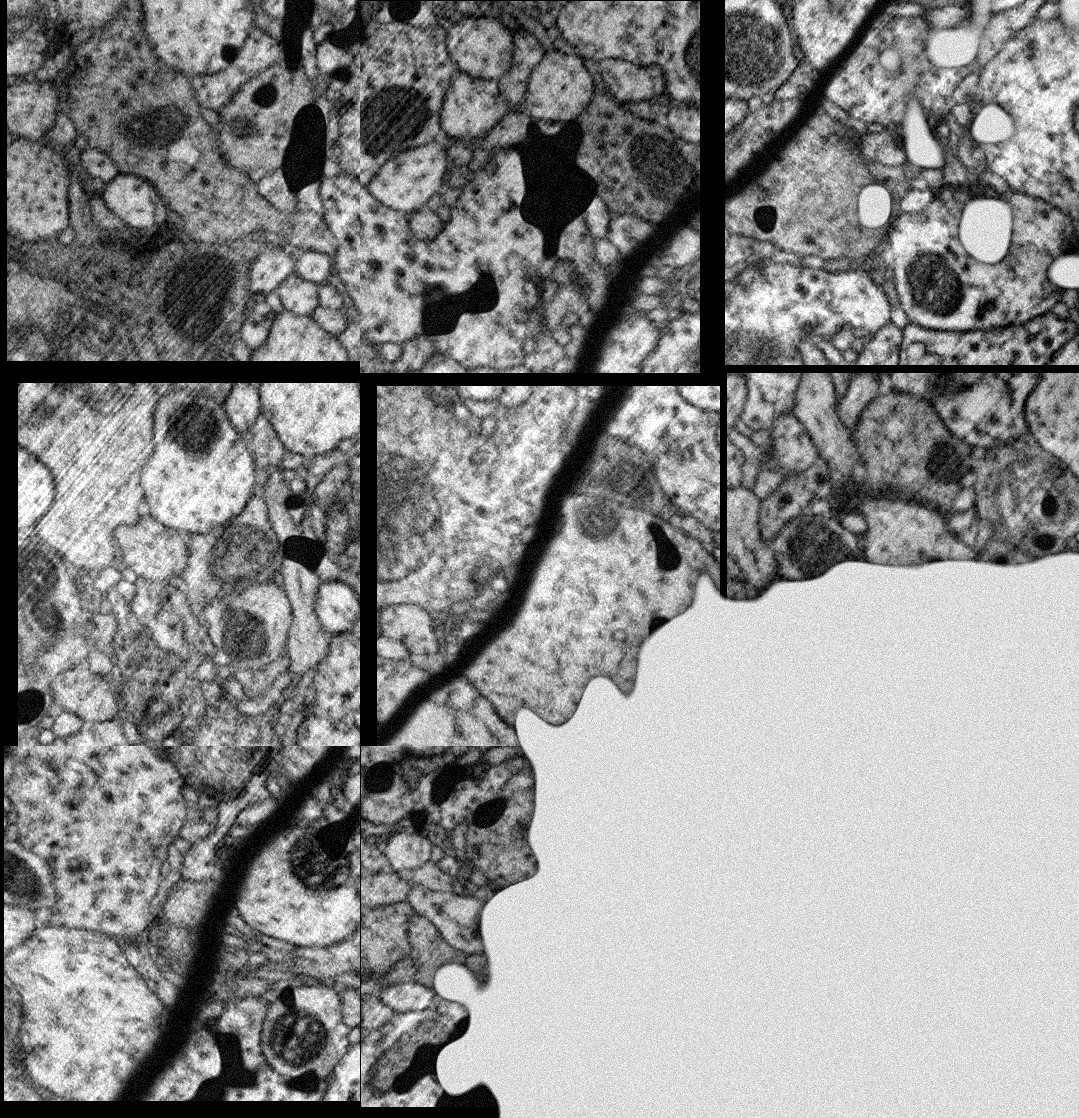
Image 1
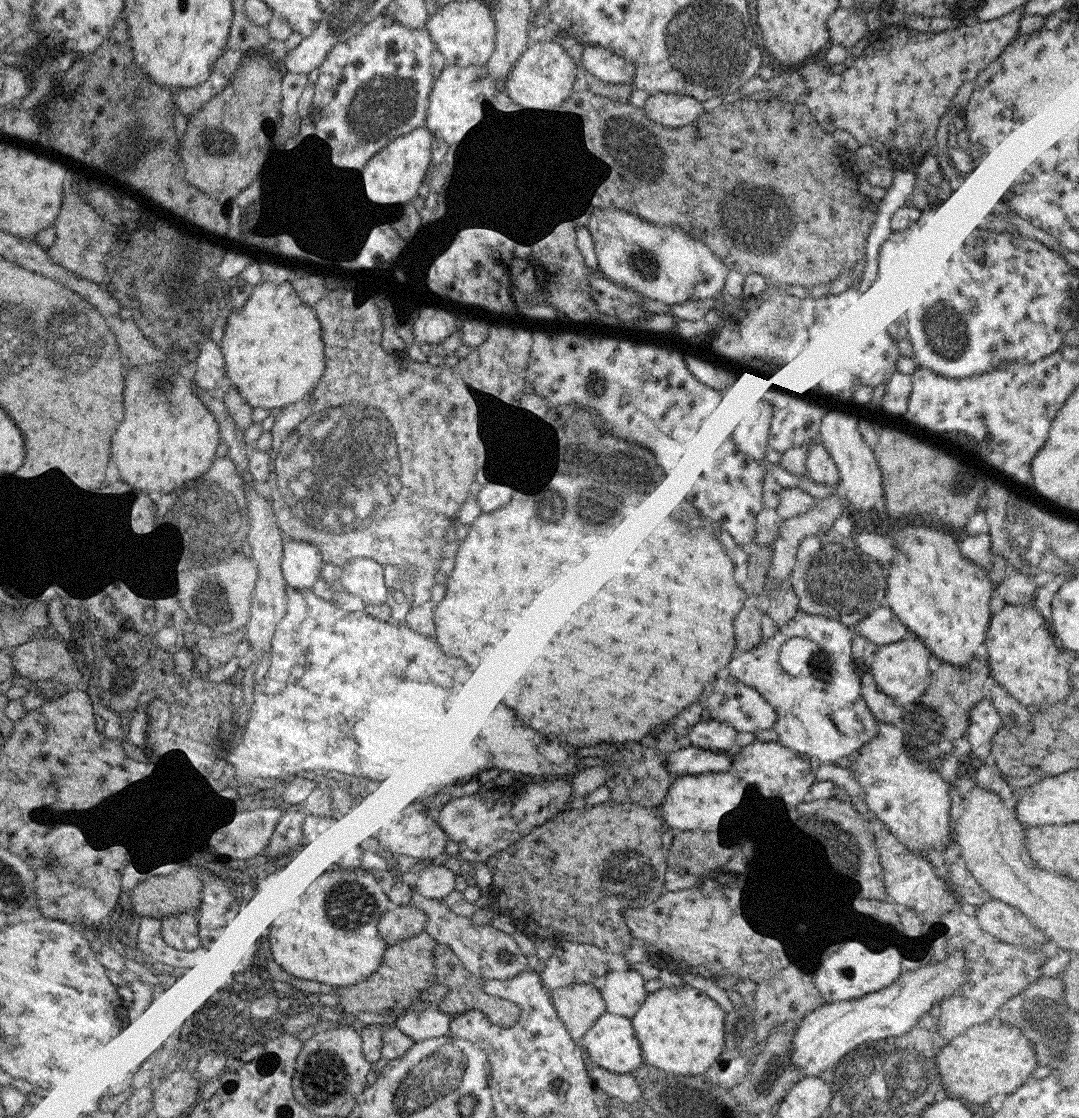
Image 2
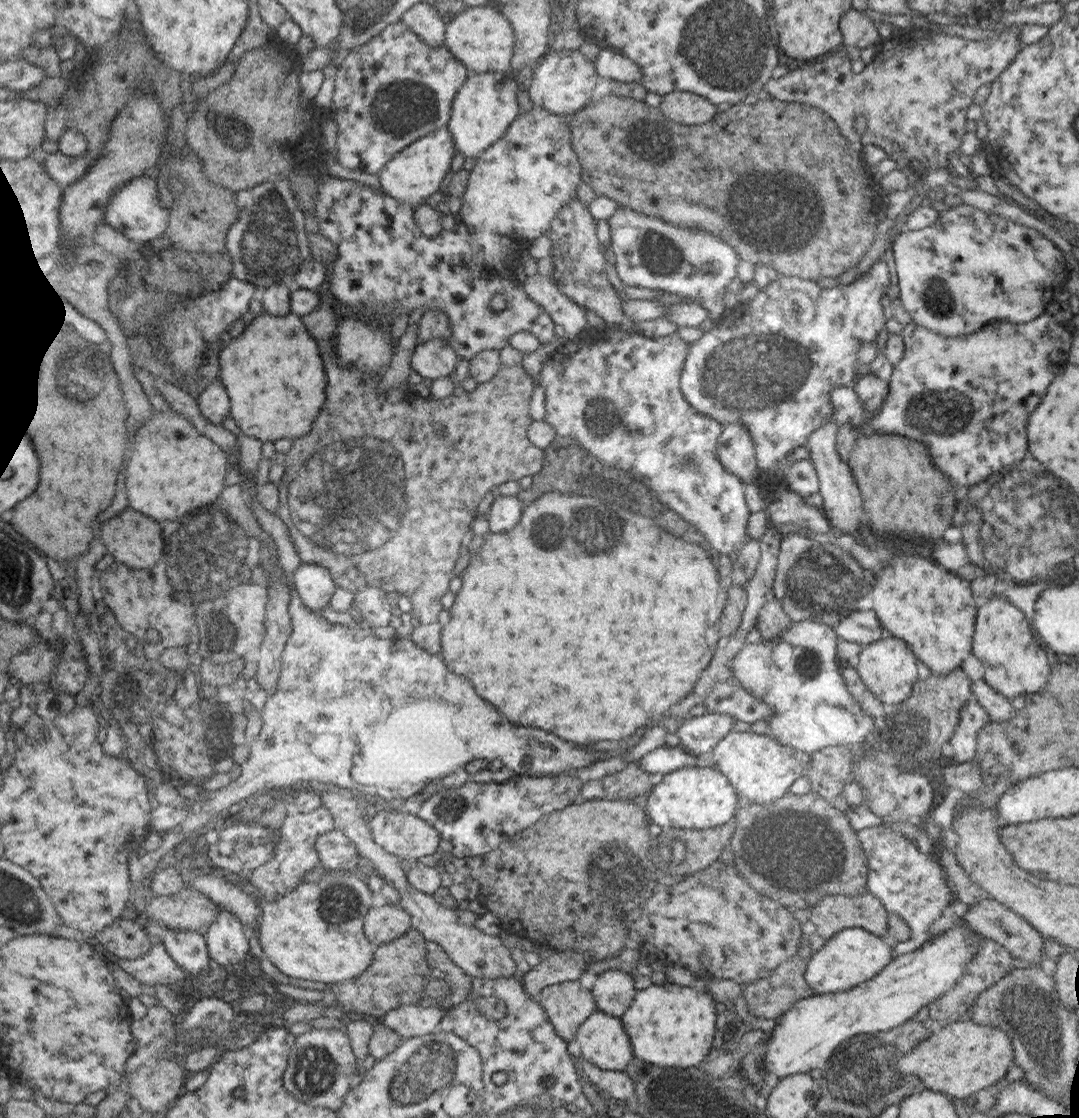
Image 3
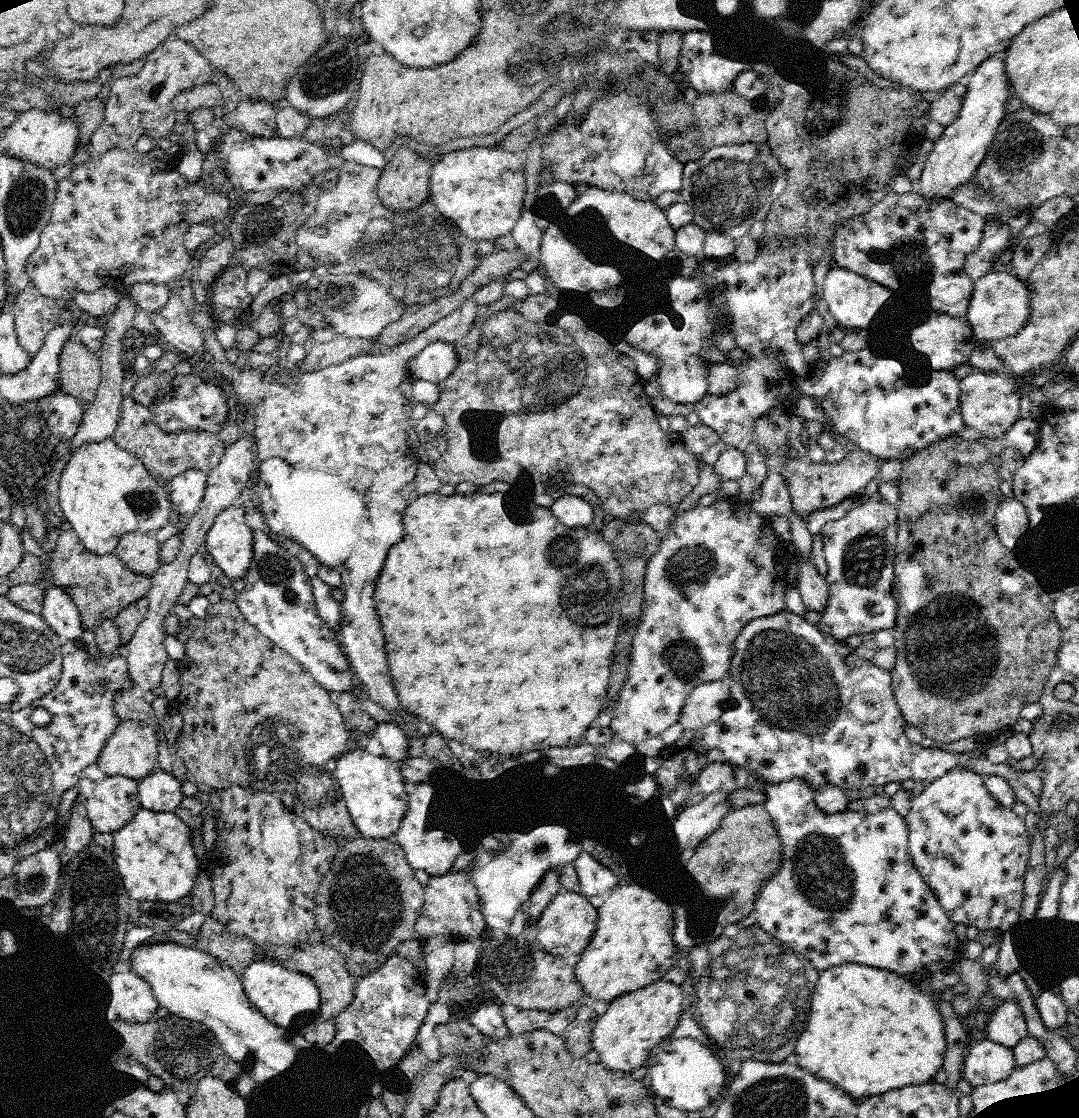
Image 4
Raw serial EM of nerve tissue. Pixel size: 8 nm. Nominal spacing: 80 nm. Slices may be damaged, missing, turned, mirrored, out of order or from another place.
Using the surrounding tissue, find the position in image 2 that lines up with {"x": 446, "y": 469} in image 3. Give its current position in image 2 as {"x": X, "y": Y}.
{"x": 440, "y": 442}

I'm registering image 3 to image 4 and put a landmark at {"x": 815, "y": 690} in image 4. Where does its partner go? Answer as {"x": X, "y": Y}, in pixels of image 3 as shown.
{"x": 764, "y": 353}

